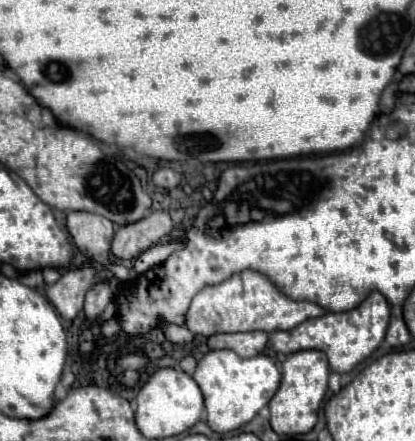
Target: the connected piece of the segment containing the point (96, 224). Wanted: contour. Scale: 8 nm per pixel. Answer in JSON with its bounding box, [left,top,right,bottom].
[66,211,130,281]

